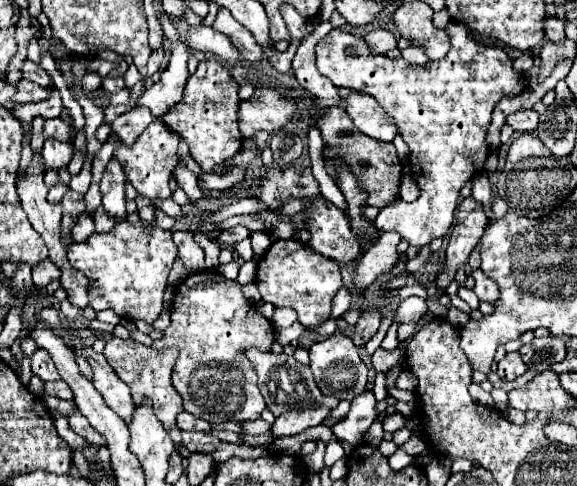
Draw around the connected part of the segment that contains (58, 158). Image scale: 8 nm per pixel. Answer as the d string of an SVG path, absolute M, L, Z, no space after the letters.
M45 140L43 146L43 160L45 160L45 170L59 170L69 164L75 148L69 142L59 142L59 140Z

